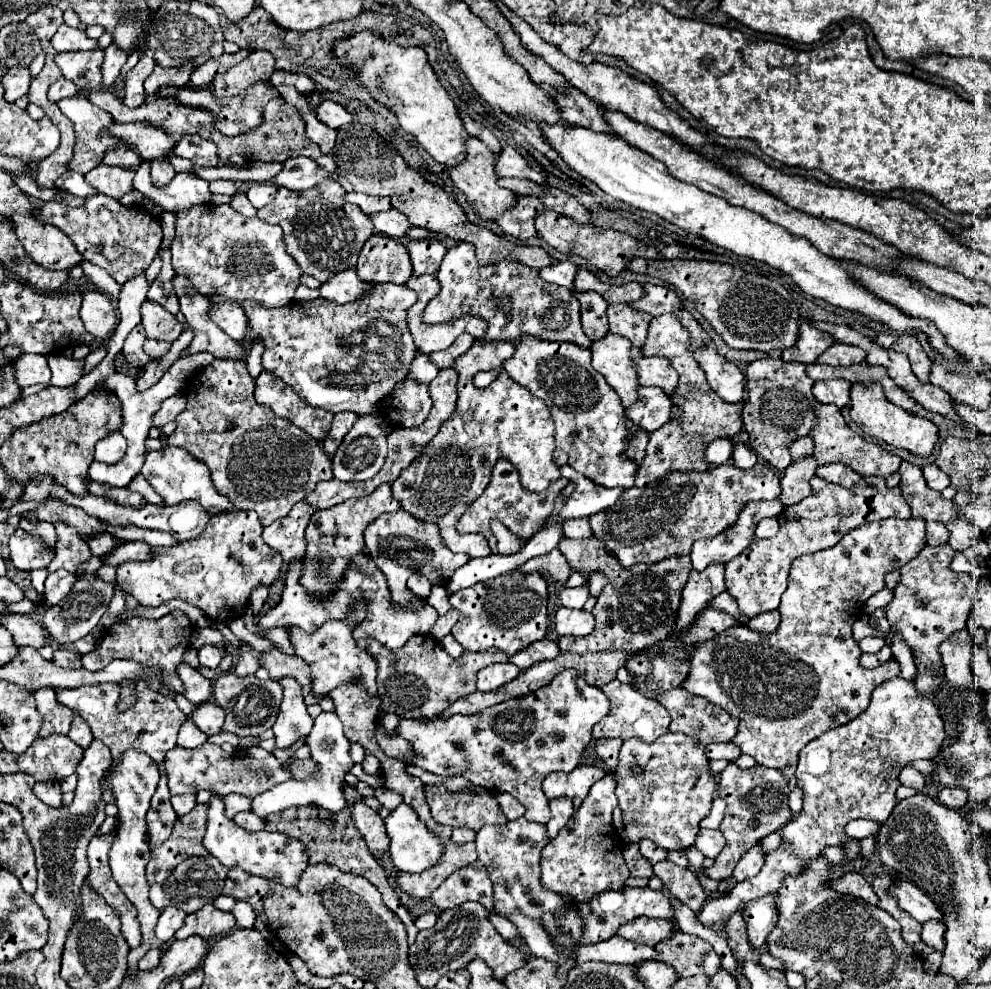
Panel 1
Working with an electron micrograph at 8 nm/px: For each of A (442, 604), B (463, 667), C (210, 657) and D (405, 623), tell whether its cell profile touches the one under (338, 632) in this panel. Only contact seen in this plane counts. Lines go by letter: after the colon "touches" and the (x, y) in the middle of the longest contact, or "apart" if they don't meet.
A: apart
B: touches (375, 661)
C: apart
D: touches (336, 620)

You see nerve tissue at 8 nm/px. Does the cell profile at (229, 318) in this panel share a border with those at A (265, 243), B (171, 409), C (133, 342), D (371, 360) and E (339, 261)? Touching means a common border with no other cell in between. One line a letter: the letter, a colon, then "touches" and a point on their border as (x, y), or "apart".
A: touches (226, 300)
B: apart
C: apart
D: touches (246, 320)
E: apart

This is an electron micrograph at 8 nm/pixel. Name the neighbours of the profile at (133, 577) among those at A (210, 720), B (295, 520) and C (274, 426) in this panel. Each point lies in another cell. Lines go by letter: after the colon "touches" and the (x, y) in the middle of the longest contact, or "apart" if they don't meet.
A: apart
B: touches (271, 547)
C: touches (256, 514)

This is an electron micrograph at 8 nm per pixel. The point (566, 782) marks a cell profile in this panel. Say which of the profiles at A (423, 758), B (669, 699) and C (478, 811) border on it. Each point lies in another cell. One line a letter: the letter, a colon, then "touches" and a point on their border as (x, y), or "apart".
A: touches (550, 773)
B: apart
C: apart

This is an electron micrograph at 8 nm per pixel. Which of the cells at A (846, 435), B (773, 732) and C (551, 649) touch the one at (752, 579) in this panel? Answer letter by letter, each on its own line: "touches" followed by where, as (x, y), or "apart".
A: touches (874, 476)
B: touches (831, 547)
C: apart

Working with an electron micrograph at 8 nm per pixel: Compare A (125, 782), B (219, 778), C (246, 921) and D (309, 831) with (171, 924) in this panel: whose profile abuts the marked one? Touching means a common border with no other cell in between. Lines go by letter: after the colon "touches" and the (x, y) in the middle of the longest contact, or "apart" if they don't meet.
A: touches (155, 928)
B: apart
C: apart
D: apart

